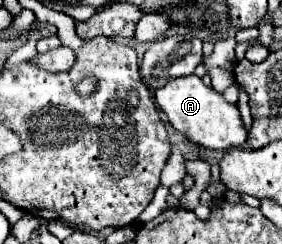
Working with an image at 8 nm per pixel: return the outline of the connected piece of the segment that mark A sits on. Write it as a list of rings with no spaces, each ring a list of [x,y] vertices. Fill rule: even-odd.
[[[196,74],[168,80],[162,88],[156,90],[154,98],[158,108],[168,116],[168,122],[198,146],[208,150],[230,150],[244,146],[248,132],[242,124],[236,104],[226,102],[222,94],[208,88]]]

